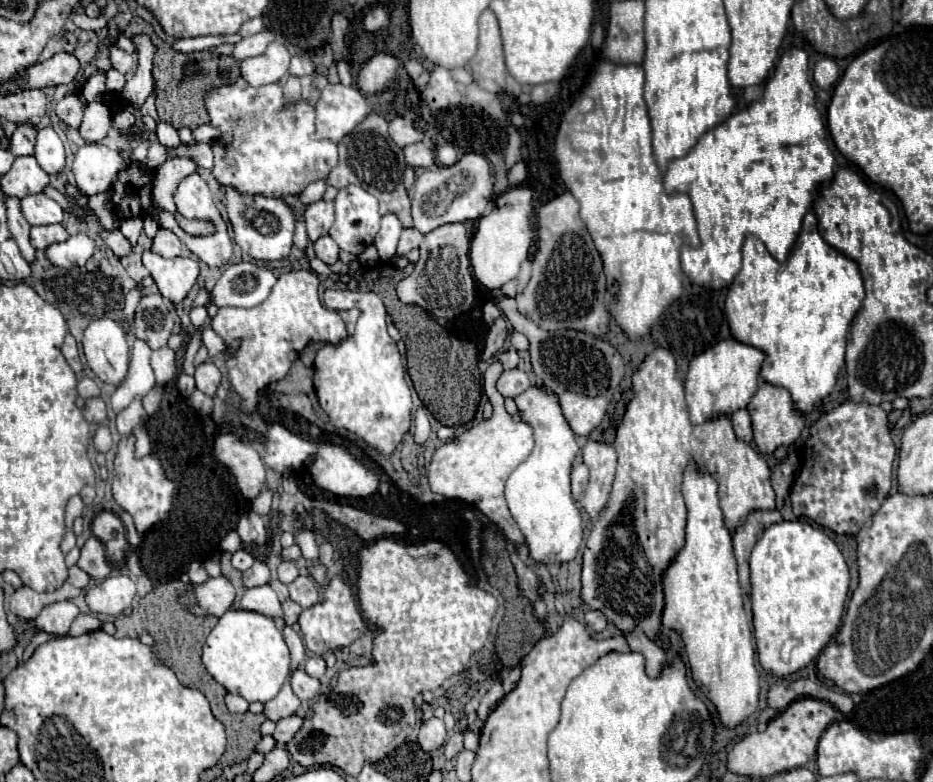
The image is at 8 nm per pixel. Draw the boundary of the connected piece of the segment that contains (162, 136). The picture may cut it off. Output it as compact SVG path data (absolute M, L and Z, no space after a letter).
M159 121L157 123L157 137L167 147L175 147L175 145L181 143L181 139L177 135L177 129L171 123L165 123L165 121Z

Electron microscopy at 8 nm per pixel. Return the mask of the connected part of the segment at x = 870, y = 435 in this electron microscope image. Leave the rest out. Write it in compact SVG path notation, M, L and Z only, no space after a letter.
M843 401L839 407L821 413L819 419L811 425L809 437L805 441L805 457L799 477L791 487L793 513L797 517L809 517L811 521L845 535L857 535L867 519L881 507L885 497L891 491L893 481L893 461L897 449L889 431L889 417L879 405Z

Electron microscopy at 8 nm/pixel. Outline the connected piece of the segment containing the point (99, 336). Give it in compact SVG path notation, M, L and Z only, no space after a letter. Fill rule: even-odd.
M113 319L93 321L83 335L83 353L91 371L105 383L121 385L127 375L129 347L121 325Z

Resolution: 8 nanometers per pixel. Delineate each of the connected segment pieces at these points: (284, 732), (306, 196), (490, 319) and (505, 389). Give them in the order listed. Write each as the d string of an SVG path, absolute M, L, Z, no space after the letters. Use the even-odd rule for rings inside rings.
M293 715L293 717L285 717L285 719L279 719L277 721L277 729L273 733L273 739L279 743L279 745L287 745L295 733L301 729L303 725L303 719L299 715Z
M325 179L315 181L315 183L311 183L311 185L307 185L307 187L305 187L305 191L299 195L299 201L301 201L303 205L313 205L315 201L319 201L319 199L323 197L325 189L327 189Z
M489 300L485 303L482 308L483 319L485 322L491 326L493 323L502 315L499 307L493 303L493 300Z
M511 369L511 371L503 371L499 381L497 381L497 391L503 397L511 397L515 399L519 393L523 393L527 387L531 385L529 377L521 371L521 369Z

